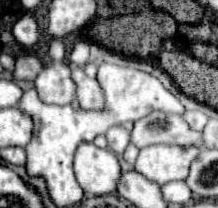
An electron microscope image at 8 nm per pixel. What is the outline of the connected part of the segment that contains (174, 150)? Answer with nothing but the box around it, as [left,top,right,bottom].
[134,145,198,185]

